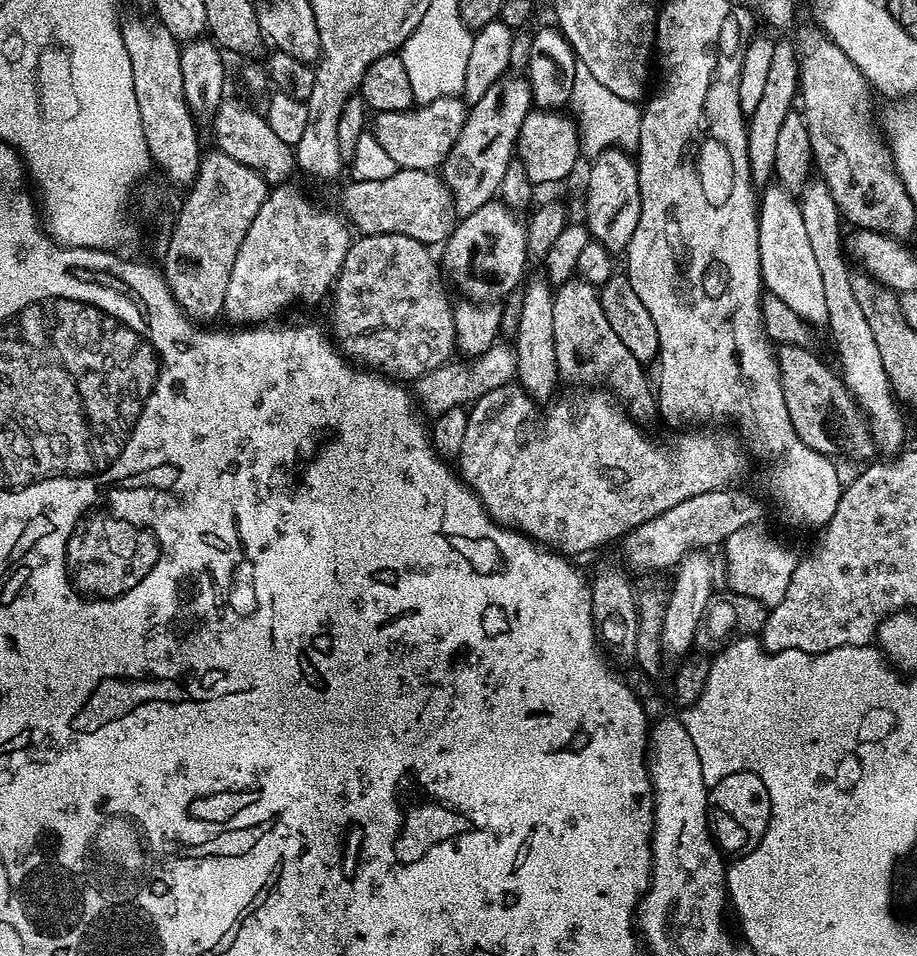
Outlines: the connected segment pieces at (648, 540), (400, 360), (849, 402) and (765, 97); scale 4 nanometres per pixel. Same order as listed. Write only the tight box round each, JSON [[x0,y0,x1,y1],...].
[[621,489,764,574],[330,232,456,382],[776,346,878,461],[747,42,800,186]]

